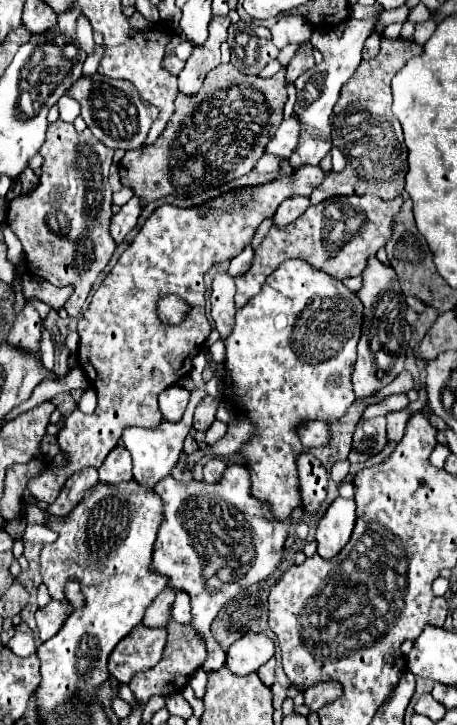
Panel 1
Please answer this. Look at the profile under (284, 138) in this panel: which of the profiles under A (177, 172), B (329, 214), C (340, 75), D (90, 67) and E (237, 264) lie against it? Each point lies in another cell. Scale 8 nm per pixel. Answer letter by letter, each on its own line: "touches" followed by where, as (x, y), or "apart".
A: touches (273, 135)
B: apart
C: touches (299, 139)
D: apart
E: apart

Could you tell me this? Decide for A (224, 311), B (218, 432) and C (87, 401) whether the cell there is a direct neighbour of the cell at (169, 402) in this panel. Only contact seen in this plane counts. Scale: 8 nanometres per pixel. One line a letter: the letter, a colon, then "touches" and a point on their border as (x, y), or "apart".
A: apart
B: apart
C: apart

